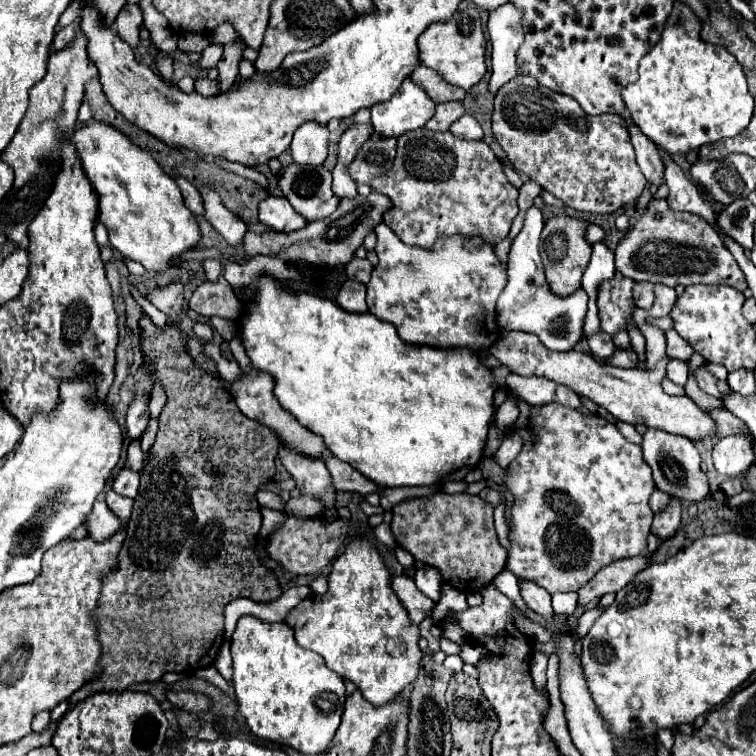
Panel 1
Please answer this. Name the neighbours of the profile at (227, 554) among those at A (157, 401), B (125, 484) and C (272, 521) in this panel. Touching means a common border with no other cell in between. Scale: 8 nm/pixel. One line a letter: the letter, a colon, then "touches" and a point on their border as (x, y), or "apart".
A: touches (165, 395)
B: touches (138, 485)
C: touches (261, 521)

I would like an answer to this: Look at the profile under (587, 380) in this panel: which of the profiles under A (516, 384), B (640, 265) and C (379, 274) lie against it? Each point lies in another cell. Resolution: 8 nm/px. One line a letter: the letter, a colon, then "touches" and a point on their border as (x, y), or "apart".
A: touches (535, 376)
B: apart
C: touches (495, 341)

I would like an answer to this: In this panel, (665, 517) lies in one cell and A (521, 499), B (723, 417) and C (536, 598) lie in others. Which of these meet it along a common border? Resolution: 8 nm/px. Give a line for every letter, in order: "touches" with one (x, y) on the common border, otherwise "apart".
A: touches (651, 522)
B: apart
C: apart

